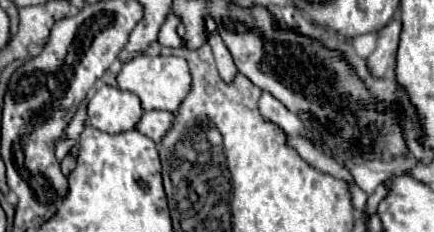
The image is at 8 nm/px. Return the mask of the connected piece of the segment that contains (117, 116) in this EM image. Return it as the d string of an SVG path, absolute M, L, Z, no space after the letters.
M99 87L89 99L89 121L99 131L111 135L125 133L137 127L141 121L141 101L135 93L121 91L117 87Z

